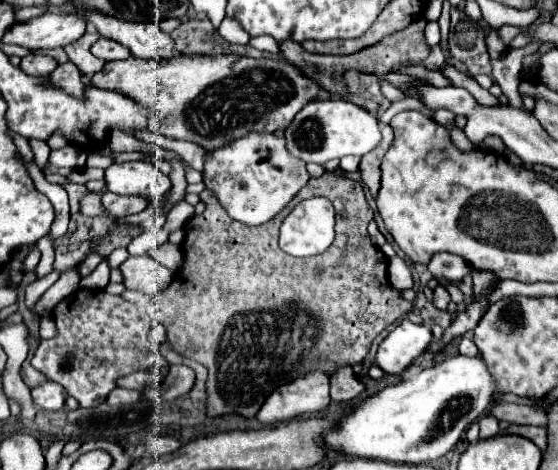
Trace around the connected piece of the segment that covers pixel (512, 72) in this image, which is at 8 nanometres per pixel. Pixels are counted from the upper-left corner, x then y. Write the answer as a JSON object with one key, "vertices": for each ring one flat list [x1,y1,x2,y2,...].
{"vertices":[[536,42,528,43,525,47,519,49,510,49,506,57,499,60,491,59,493,67,493,79,501,87,503,95,509,99,509,105,521,111,527,111,521,95,517,91,517,85,521,83,521,61,527,55,534,54,538,51,540,45]]}

